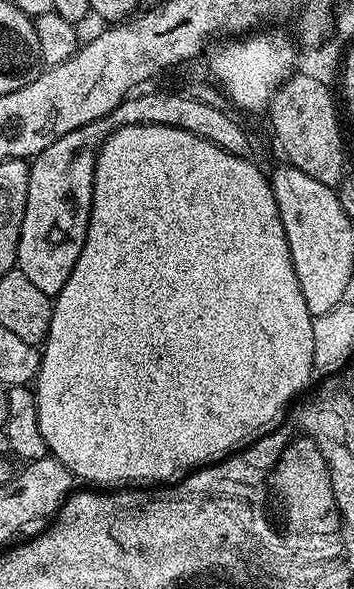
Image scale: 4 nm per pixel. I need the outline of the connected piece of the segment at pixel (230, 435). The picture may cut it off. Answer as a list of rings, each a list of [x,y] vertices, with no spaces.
[[[130,123],[124,127],[117,127],[107,140],[99,146],[99,153],[95,156],[95,172],[93,173],[93,201],[91,202],[91,216],[87,226],[85,245],[81,249],[81,257],[77,257],[77,265],[73,265],[73,273],[69,281],[61,289],[61,293],[54,296],[51,309],[51,324],[47,338],[41,344],[39,357],[39,371],[33,380],[35,404],[37,405],[37,421],[41,429],[41,437],[45,437],[48,452],[69,469],[76,480],[87,485],[123,485],[119,483],[143,483],[139,485],[167,485],[172,481],[183,479],[188,473],[222,460],[232,452],[238,451],[244,445],[251,443],[264,429],[270,428],[276,422],[279,414],[286,412],[292,406],[296,397],[302,396],[308,390],[307,382],[313,376],[313,316],[309,313],[309,305],[305,305],[305,296],[301,294],[301,285],[297,281],[297,273],[293,269],[293,257],[289,253],[289,241],[285,237],[285,225],[281,225],[281,213],[277,209],[277,201],[273,197],[271,180],[257,164],[251,163],[250,158],[234,156],[233,153],[219,148],[216,144],[194,135],[186,126],[171,127],[167,123]]]

